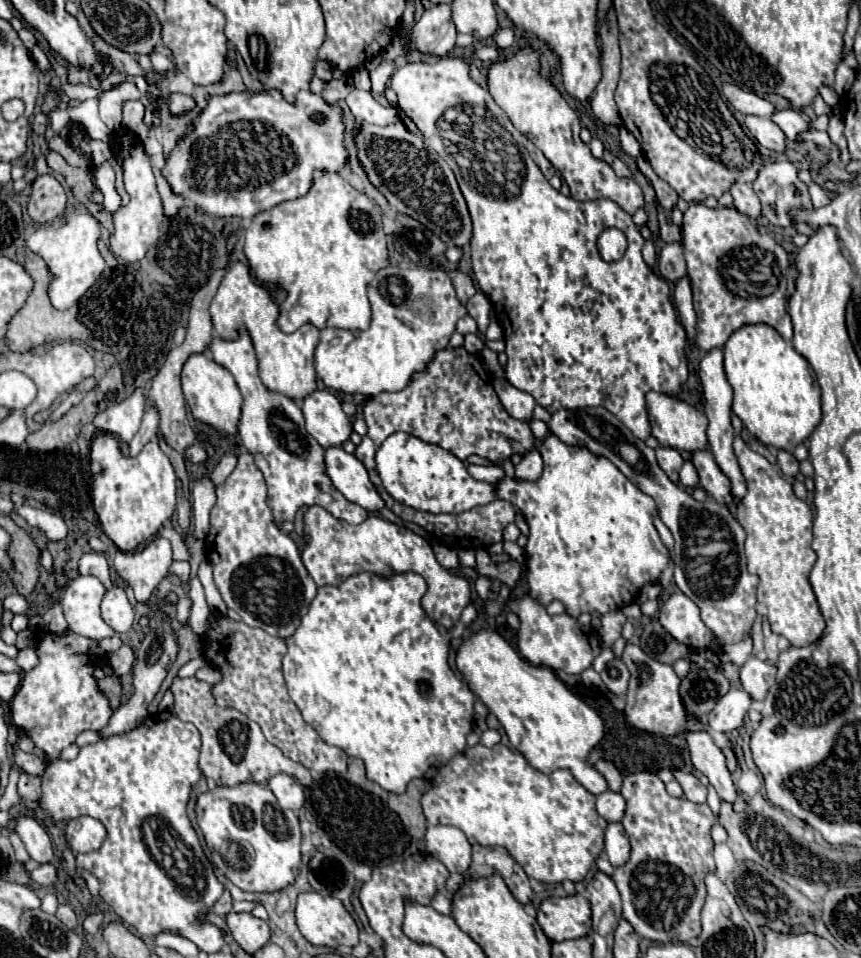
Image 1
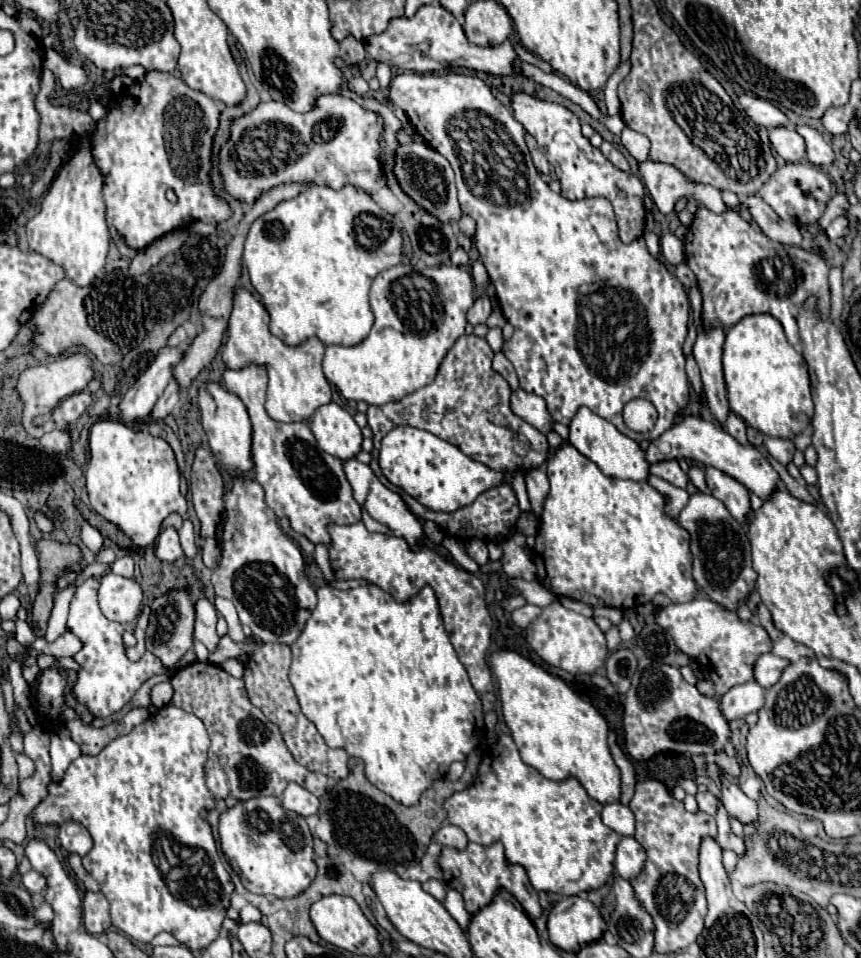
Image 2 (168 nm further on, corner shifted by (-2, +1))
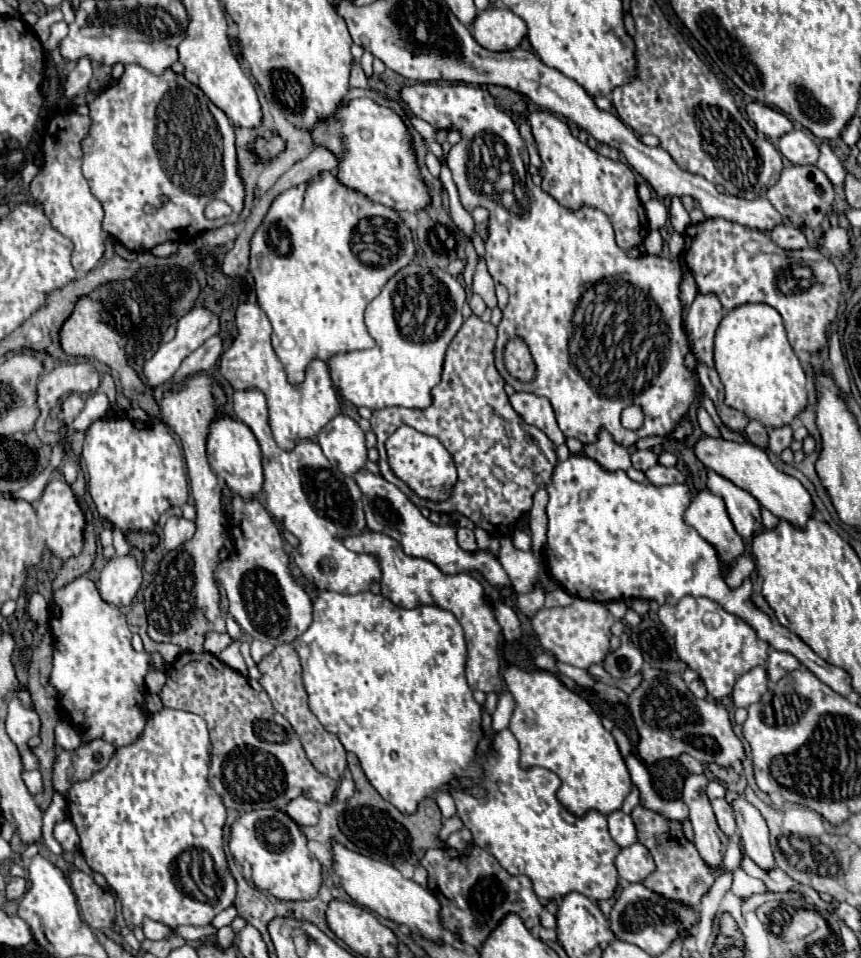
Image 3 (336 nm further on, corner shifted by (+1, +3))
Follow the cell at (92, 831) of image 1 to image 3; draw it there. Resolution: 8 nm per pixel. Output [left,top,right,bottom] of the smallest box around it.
[54,819,80,853]

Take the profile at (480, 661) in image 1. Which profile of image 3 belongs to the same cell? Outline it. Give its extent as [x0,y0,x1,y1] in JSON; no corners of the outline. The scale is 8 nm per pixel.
[504,665,632,815]

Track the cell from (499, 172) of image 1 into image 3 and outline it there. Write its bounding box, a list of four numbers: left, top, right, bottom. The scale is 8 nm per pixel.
[400,83,696,447]

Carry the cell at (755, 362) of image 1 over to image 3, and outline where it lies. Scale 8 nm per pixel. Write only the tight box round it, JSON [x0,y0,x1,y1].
[714,305,808,427]

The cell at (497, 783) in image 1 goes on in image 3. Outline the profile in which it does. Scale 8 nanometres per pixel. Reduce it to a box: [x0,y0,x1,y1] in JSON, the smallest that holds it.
[450,729,620,901]

